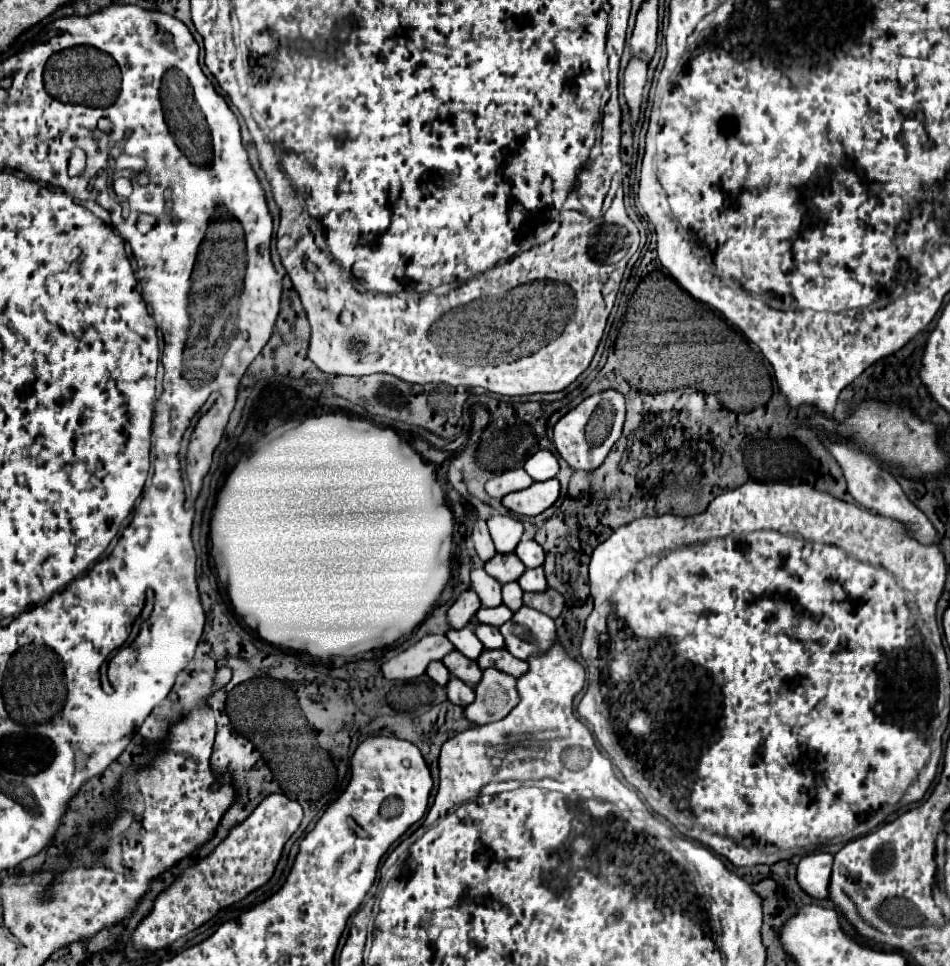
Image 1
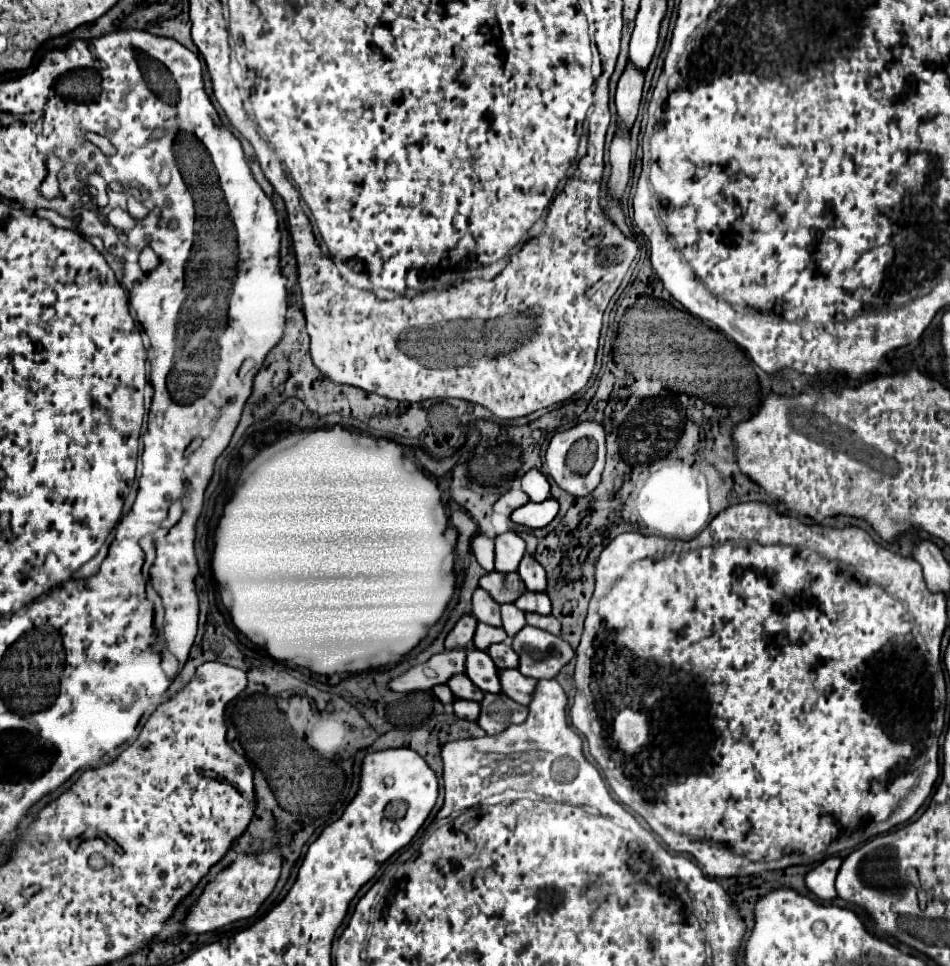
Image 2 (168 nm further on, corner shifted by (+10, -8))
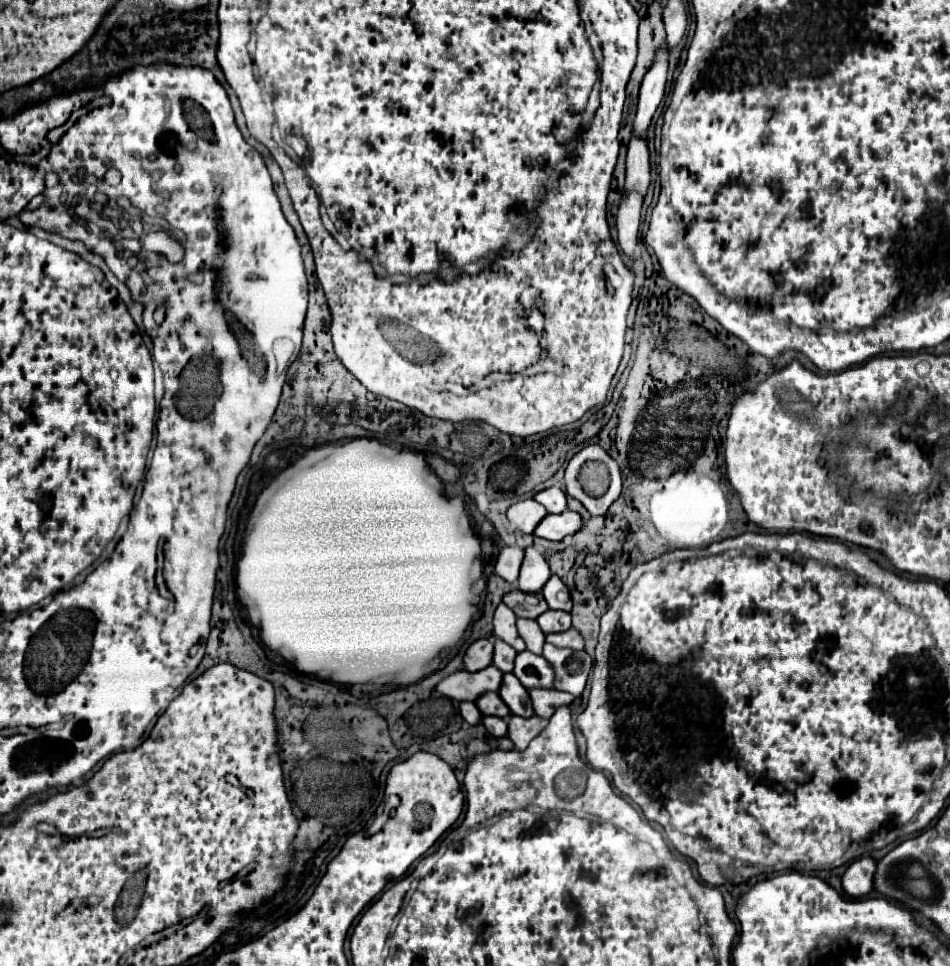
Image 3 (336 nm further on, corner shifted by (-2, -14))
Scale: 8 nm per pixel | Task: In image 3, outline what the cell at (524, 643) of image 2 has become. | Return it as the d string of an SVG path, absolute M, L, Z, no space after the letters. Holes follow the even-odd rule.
M545 644L541 656L553 666L557 674L553 688L569 692L573 696L581 696L587 676L593 668L593 658L583 650L555 648L553 644Z

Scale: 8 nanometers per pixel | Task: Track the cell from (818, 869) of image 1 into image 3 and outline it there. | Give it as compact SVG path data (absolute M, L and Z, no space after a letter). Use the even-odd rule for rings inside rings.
M859 858L845 870L841 878L841 888L851 898L861 898L871 892L871 880L875 872L875 860L873 858Z

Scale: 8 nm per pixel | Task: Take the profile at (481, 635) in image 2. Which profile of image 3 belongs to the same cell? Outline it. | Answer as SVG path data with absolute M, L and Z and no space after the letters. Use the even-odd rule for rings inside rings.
M499 638L495 640L495 652L493 652L493 664L501 670L501 672L511 672L513 670L513 658L515 658L515 650L507 644L501 642Z

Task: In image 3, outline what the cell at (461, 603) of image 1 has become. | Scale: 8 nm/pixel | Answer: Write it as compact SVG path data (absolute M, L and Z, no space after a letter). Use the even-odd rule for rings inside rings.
M479 638L473 644L469 644L469 648L465 652L465 658L463 658L465 670L477 672L477 670L489 666L491 658L493 658L493 642L489 638Z

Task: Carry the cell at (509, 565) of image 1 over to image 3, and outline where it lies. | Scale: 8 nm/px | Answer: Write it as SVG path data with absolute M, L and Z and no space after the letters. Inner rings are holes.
M521 590L507 592L503 596L503 602L515 612L515 616L531 618L531 620L537 618L539 614L543 614L549 608L543 594L525 594Z

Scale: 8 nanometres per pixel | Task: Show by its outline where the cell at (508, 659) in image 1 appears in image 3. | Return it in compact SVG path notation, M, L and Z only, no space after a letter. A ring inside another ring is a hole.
M531 690L531 702L533 702L533 710L537 716L543 718L551 718L555 708L563 706L563 704L571 704L573 696L567 692L557 692L557 690Z

